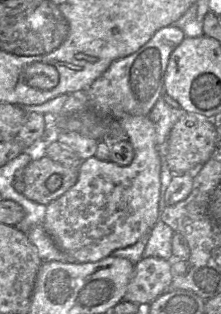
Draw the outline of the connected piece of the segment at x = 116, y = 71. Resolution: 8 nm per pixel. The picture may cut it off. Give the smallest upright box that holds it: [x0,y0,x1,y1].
[85,25,185,117]

